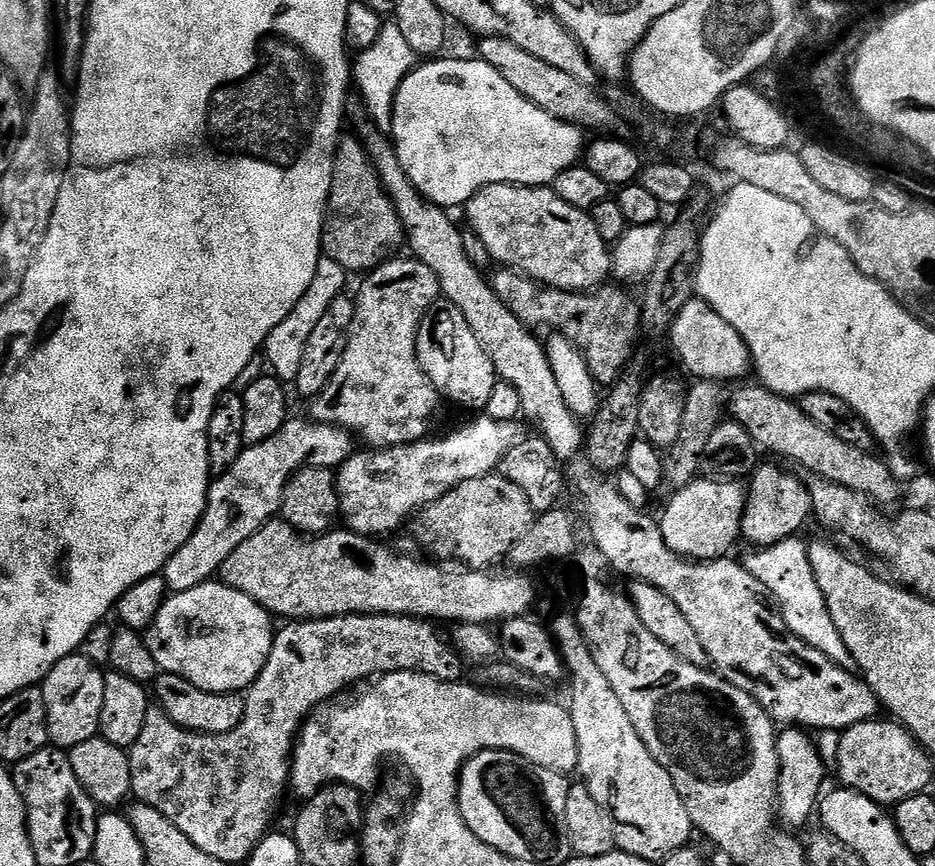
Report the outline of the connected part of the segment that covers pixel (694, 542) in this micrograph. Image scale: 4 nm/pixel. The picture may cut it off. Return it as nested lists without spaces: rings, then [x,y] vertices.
[[[696,478],[684,489],[672,496],[673,500],[664,508],[664,517],[658,523],[668,541],[670,550],[674,550],[686,560],[722,560],[741,539],[740,523],[744,520],[744,507],[748,501],[748,492],[736,478]]]

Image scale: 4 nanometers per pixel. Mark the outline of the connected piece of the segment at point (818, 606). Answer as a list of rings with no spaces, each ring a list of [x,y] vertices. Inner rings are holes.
[[[795,536],[776,543],[772,547],[753,551],[753,553],[747,559],[745,558],[745,568],[750,570],[750,574],[754,574],[766,586],[768,592],[774,595],[778,610],[791,632],[800,640],[806,641],[808,645],[826,654],[836,664],[851,669],[854,666],[853,656],[850,655],[830,616],[825,596],[814,577],[807,543]]]

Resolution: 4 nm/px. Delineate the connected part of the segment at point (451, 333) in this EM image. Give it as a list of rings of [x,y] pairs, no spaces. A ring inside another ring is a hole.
[[[439,299],[424,316],[418,330],[416,353],[430,382],[445,401],[453,400],[464,408],[487,409],[490,394],[498,382],[494,362],[486,354],[482,342],[470,330],[470,322],[462,318],[462,310],[446,299]]]

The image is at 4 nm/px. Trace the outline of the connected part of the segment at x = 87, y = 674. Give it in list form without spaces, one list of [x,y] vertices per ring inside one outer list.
[[[82,654],[62,658],[42,681],[48,707],[48,739],[61,750],[70,750],[100,735],[102,702],[106,699],[105,673],[101,665],[90,662]]]

